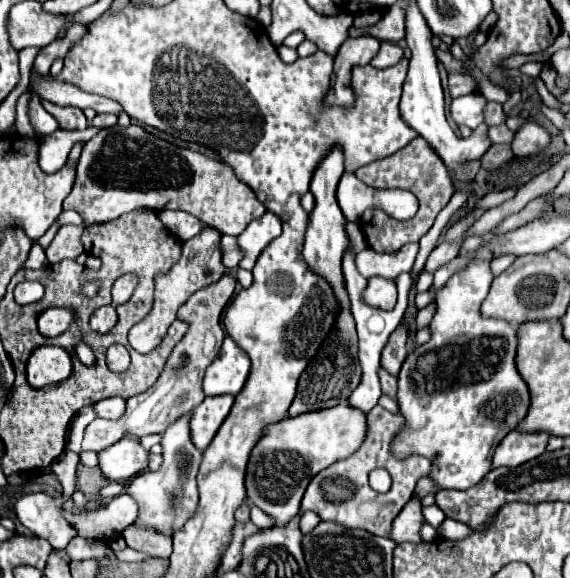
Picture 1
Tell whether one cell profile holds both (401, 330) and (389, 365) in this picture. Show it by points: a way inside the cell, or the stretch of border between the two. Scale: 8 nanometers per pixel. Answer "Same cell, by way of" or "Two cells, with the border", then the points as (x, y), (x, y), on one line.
Same cell, by way of (386, 355)

